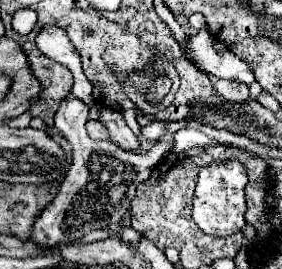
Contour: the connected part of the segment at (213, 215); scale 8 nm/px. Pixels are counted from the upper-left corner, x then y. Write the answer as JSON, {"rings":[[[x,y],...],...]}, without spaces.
{"rings":[[[236,160],[202,168],[198,174],[198,184],[194,192],[194,212],[192,212],[192,218],[198,224],[198,228],[202,228],[208,236],[222,238],[222,224],[242,224],[240,220],[244,220],[246,212],[244,200],[246,184],[248,184],[246,168]]]}

